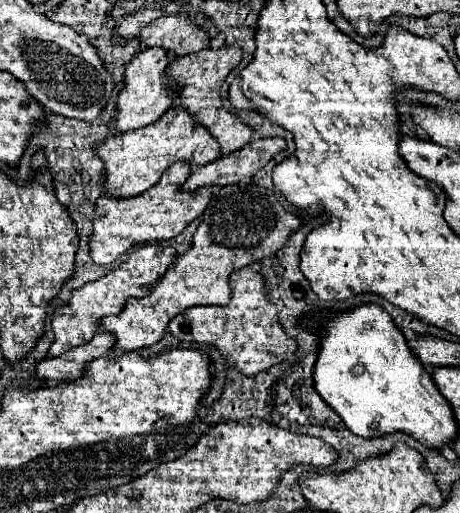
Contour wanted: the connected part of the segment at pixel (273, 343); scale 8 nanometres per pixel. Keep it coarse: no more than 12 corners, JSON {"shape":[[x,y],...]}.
{"shape":[[259,266],[229,276],[231,302],[193,306],[167,330],[209,344],[245,376],[297,350]]}

